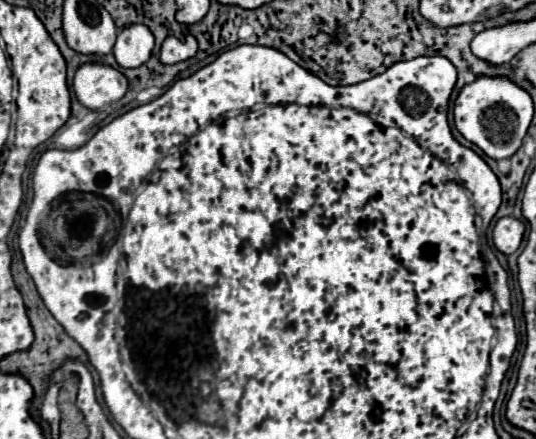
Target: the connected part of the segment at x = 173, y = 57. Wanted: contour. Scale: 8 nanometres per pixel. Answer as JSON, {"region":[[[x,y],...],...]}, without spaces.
{"region":[[[187,34],[187,38],[183,38],[183,40],[179,40],[175,36],[167,36],[161,46],[159,58],[163,64],[177,64],[181,60],[195,56],[195,52],[197,52],[197,40],[191,34]]]}

